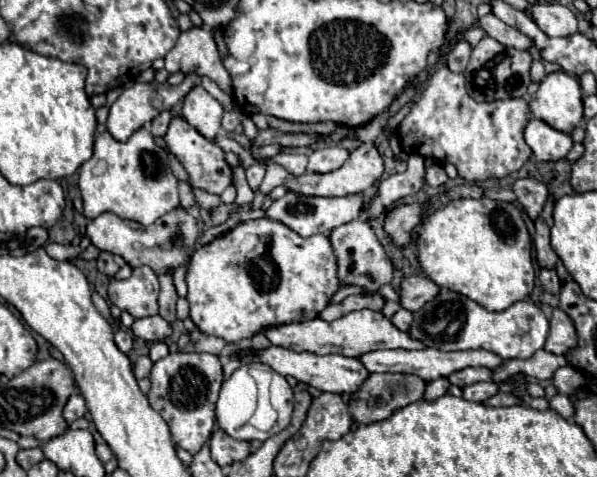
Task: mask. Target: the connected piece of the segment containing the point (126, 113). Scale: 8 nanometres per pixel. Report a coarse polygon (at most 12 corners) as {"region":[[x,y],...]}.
{"region":[[202,78],[180,86],[132,84],[110,106],[108,132],[132,132],[178,104]]}

